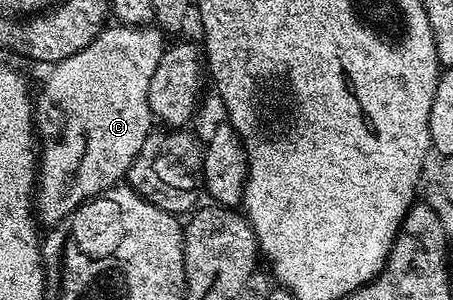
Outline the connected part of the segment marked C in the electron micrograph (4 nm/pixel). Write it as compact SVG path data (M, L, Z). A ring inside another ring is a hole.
M108 24L101 30L100 34L82 52L74 52L66 60L55 63L48 74L48 79L44 82L44 87L34 98L34 121L36 123L36 132L38 135L38 177L36 180L36 193L34 195L34 213L41 223L45 222L45 227L51 228L64 219L67 214L74 212L89 198L94 198L105 190L111 190L127 175L130 164L138 156L138 152L144 146L144 141L148 139L149 134L154 130L154 119L148 93L150 92L150 76L154 76L154 68L158 68L158 60L162 60L166 49L166 38L155 25L125 26L121 24Z

